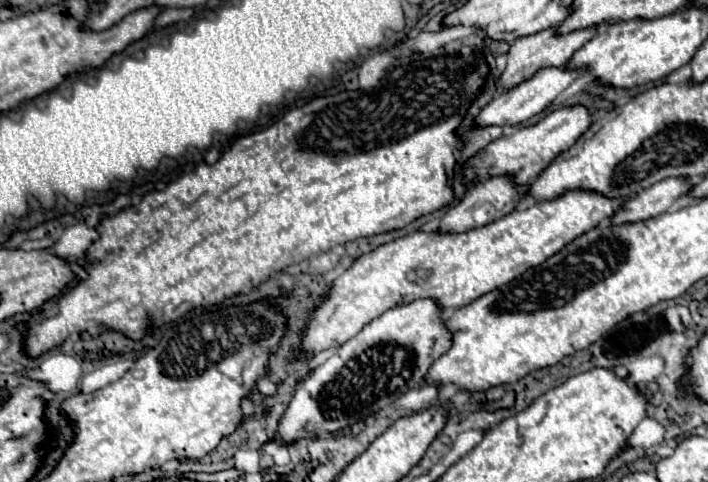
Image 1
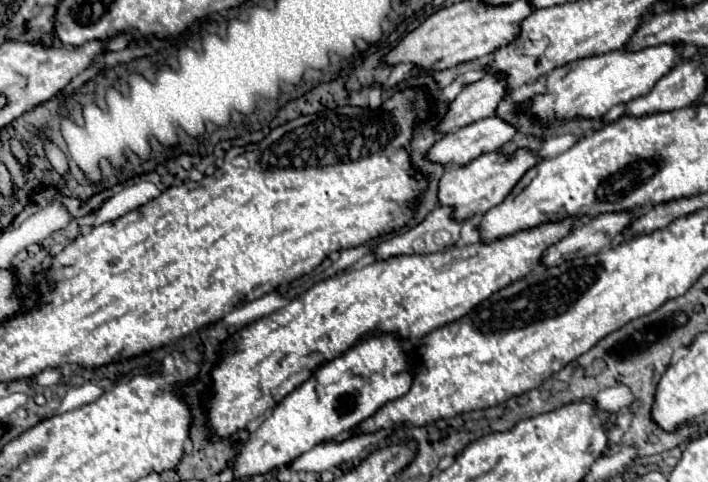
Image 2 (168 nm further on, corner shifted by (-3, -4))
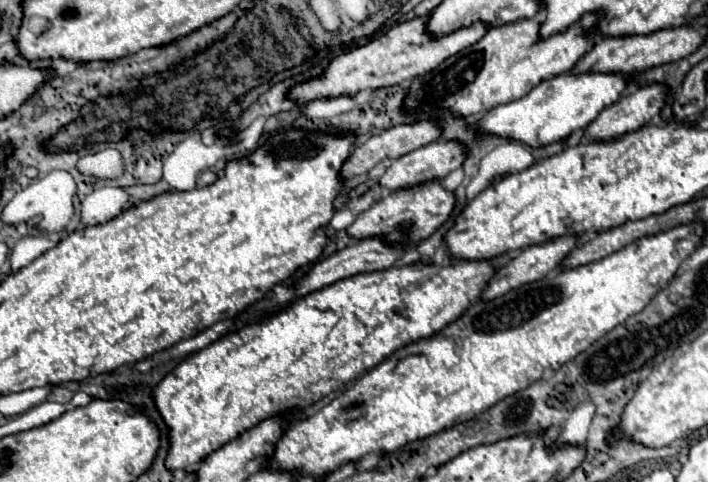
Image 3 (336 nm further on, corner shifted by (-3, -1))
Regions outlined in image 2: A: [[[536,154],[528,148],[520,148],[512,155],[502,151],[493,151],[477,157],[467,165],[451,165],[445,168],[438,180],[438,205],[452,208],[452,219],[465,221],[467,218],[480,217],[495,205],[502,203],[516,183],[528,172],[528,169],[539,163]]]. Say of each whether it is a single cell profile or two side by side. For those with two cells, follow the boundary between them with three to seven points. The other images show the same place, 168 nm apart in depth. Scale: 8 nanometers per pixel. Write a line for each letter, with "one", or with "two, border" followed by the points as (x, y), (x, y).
A: one

